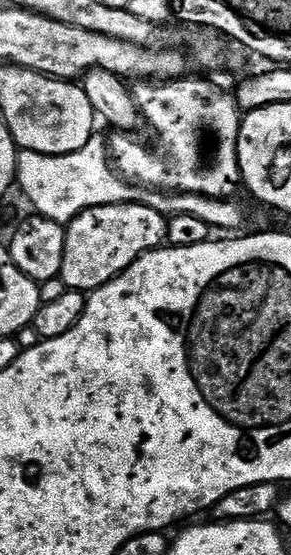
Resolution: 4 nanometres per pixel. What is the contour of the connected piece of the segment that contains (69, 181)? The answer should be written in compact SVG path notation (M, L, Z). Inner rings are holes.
M98 135L91 137L83 149L75 153L69 153L68 155L56 155L53 157L52 155L40 155L36 151L28 151L27 149L19 152L16 185L19 190L22 188L23 195L30 200L30 205L34 208L31 210L37 216L66 223L69 222L73 214L82 213L85 209L100 207L101 205L133 203L143 205L144 207L152 207L160 216L167 219L179 217L180 215L192 215L192 219L200 219L214 231L218 231L218 229L234 229L230 231L241 230L238 228L245 223L246 213L237 205L237 200L205 197L204 195L196 195L195 193L172 193L161 189L139 187L137 184L131 183L127 178L115 172L108 156L107 142L105 140L101 141L100 137Z

